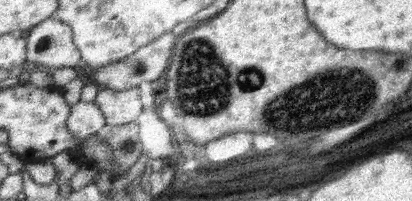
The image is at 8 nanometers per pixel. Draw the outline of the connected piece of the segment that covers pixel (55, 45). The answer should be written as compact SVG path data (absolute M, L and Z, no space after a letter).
M51 17L37 25L27 40L30 63L41 63L55 70L76 67L83 60L73 27L58 18Z

